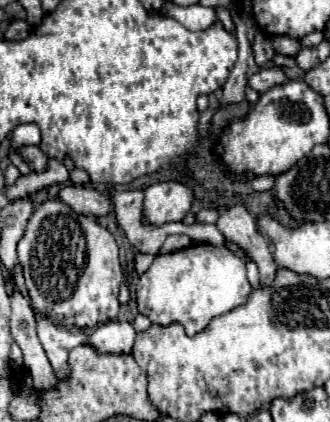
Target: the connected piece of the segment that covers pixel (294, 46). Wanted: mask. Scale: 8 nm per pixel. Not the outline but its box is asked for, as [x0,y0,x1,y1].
[272,36,300,56]

